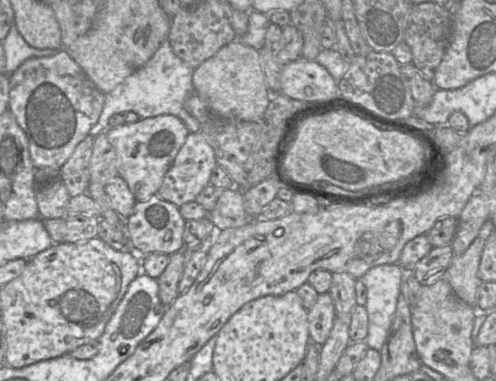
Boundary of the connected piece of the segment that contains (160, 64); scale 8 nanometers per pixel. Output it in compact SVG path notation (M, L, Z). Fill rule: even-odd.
M165 39L154 55L146 62L144 66L127 77L113 91L105 95L105 102L97 123L89 131L89 136L93 138L108 128L108 121L114 114L125 114L128 112L136 113L141 119L152 118L159 115L173 115L178 117L187 127L189 133L200 132L199 122L191 116L184 108L184 102L187 97L194 92L192 76L194 69L175 55L168 39Z

